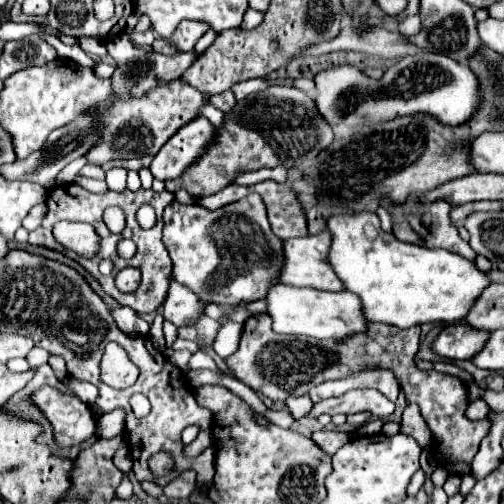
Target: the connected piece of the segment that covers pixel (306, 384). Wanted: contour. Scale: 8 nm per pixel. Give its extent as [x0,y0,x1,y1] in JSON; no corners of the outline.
[225,314,489,462]

